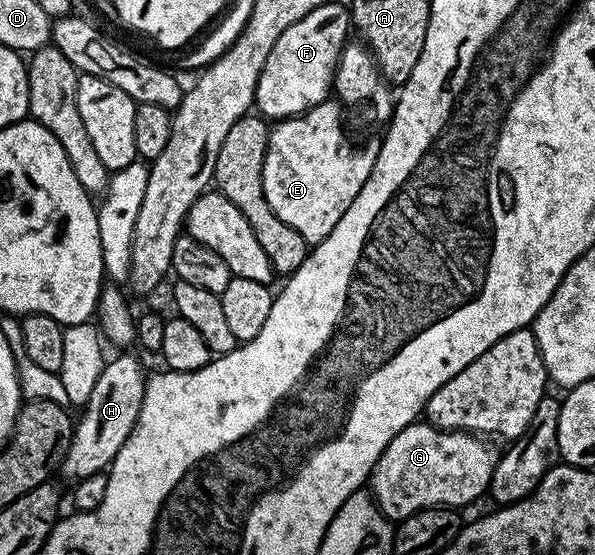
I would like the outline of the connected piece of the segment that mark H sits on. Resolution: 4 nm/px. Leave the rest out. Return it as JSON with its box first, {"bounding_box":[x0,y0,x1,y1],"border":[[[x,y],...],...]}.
{"bounding_box":[61,352,147,480],"border":[[[131,352],[120,353],[123,354],[120,358],[115,358],[112,362],[110,359],[104,365],[101,376],[97,376],[97,384],[93,384],[93,392],[89,396],[89,400],[82,407],[81,413],[83,415],[77,418],[74,423],[69,452],[63,458],[61,467],[61,474],[71,478],[70,480],[104,473],[117,456],[117,452],[121,452],[125,440],[129,440],[129,432],[133,432],[133,428],[137,424],[137,416],[141,412],[141,400],[145,396],[145,388],[147,387],[147,378],[145,373],[143,374],[142,364],[133,355],[127,353]]]}

